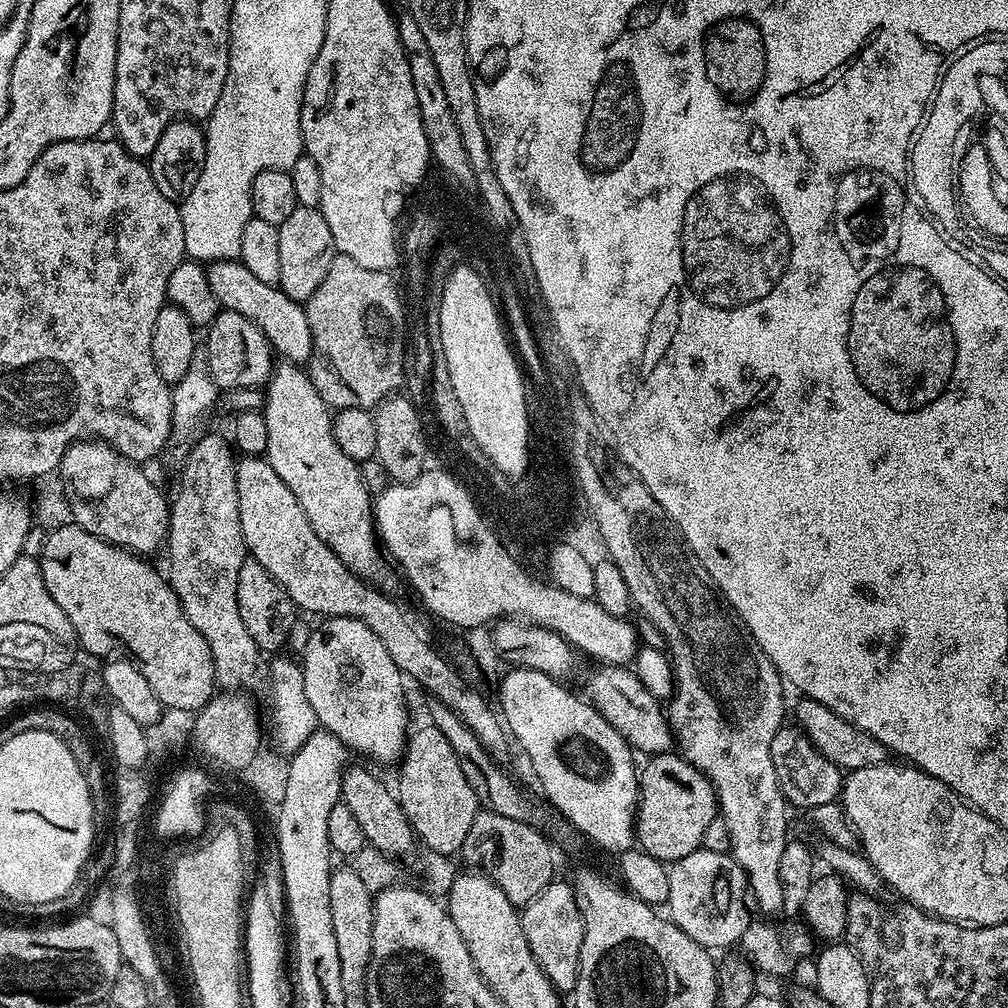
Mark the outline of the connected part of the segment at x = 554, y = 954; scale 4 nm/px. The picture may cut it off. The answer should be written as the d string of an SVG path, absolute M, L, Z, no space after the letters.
M553 879L529 904L523 905L520 925L526 934L532 957L538 962L549 982L555 986L556 991L561 994L575 993L584 927L571 883L567 879Z

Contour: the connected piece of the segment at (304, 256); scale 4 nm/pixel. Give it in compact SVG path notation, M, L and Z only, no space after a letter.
M296 207L294 214L286 218L278 228L278 285L291 300L307 302L322 286L322 278L330 270L332 260L338 255L334 234L330 234L330 226L319 208Z

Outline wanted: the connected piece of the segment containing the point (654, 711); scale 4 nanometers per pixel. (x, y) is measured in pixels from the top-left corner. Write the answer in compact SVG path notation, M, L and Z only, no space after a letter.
M600 666L597 669L588 680L588 693L586 693L592 707L604 715L606 722L610 722L614 730L622 734L628 747L637 753L659 754L669 751L674 741L672 732L668 729L665 709L661 701L655 700L650 690L646 690L642 682L638 682L635 671L624 666Z

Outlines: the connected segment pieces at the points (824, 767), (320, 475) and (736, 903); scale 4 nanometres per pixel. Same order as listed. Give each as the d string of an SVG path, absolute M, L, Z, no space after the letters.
M781 726L770 742L770 758L774 758L774 774L785 800L793 809L810 810L814 806L826 806L842 792L842 770L830 758L826 758L810 743L799 727Z
M287 362L277 363L273 367L263 394L262 411L266 422L268 464L276 471L278 478L282 478L286 486L290 486L294 498L298 498L310 526L314 526L314 534L318 534L318 538L322 538L322 542L326 542L326 546L334 550L337 558L351 572L361 578L372 578L380 568L380 556L382 557L374 519L374 500L362 482L359 463L342 454L334 438L332 433L334 416L327 402L318 394L307 371L301 365Z
M701 846L686 854L686 858L671 861L668 877L670 898L666 912L672 923L709 950L739 945L750 923L750 893L748 876L731 854L714 854L714 850Z

